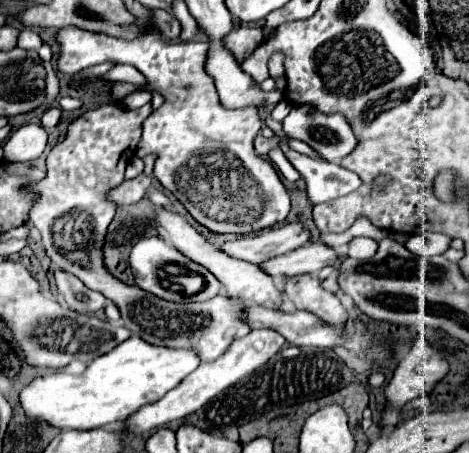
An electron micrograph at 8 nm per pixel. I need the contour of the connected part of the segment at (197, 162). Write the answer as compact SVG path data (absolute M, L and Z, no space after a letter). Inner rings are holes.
M70 26L70 28L60 28L56 32L56 42L60 46L58 70L64 74L74 74L74 72L80 72L84 66L92 66L100 62L130 64L138 68L144 74L146 84L136 86L130 82L112 82L110 92L116 102L136 90L150 90L150 92L158 92L164 96L164 104L160 106L160 110L154 110L142 124L142 138L140 138L136 154L140 158L148 154L156 156L154 176L164 188L168 188L182 202L182 206L192 214L192 218L198 224L206 226L208 230L216 234L252 234L252 232L260 232L276 224L284 224L290 212L290 196L286 188L282 186L272 164L256 156L250 144L250 140L254 140L258 128L262 126L262 120L258 112L252 108L226 110L224 106L220 106L214 82L204 72L204 60L206 60L206 50L208 50L206 42L170 44L170 42L164 42L164 38L160 36L156 28L150 30L150 26L148 30L142 28L140 36L134 40L122 40L116 36L108 36L104 32L90 32L78 26Z

